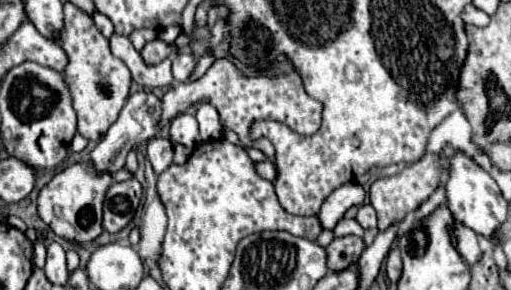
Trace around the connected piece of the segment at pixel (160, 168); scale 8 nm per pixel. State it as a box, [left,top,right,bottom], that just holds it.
[147,137,173,175]

